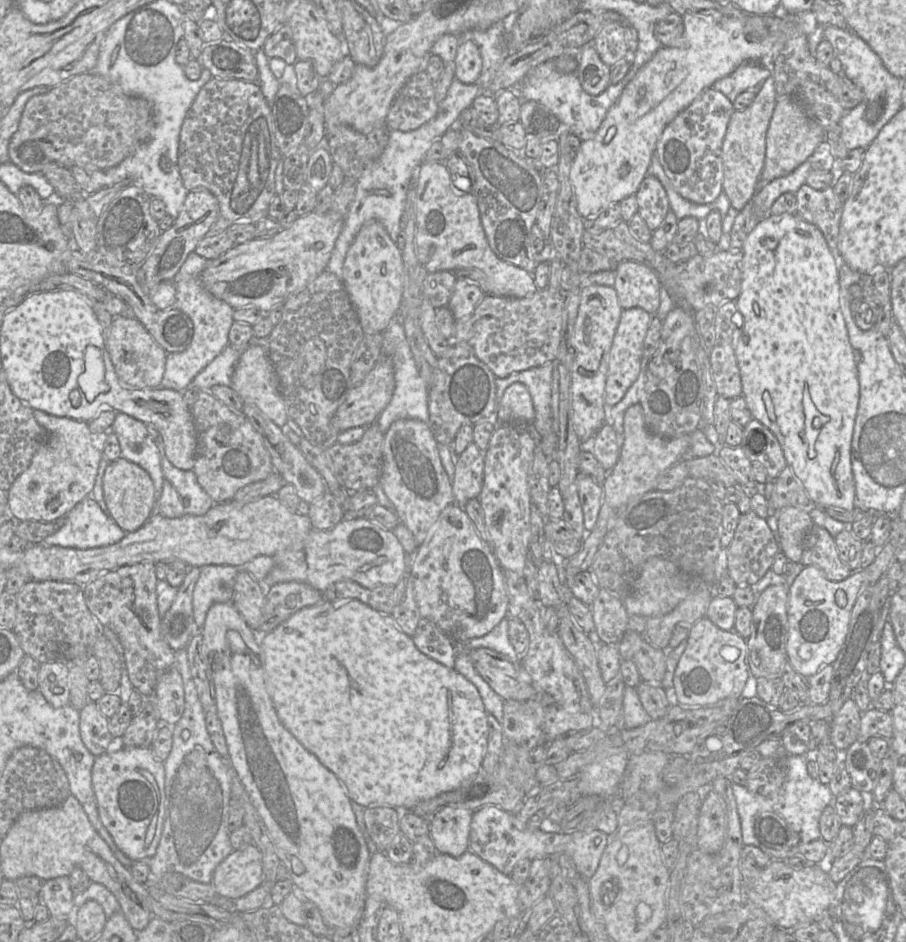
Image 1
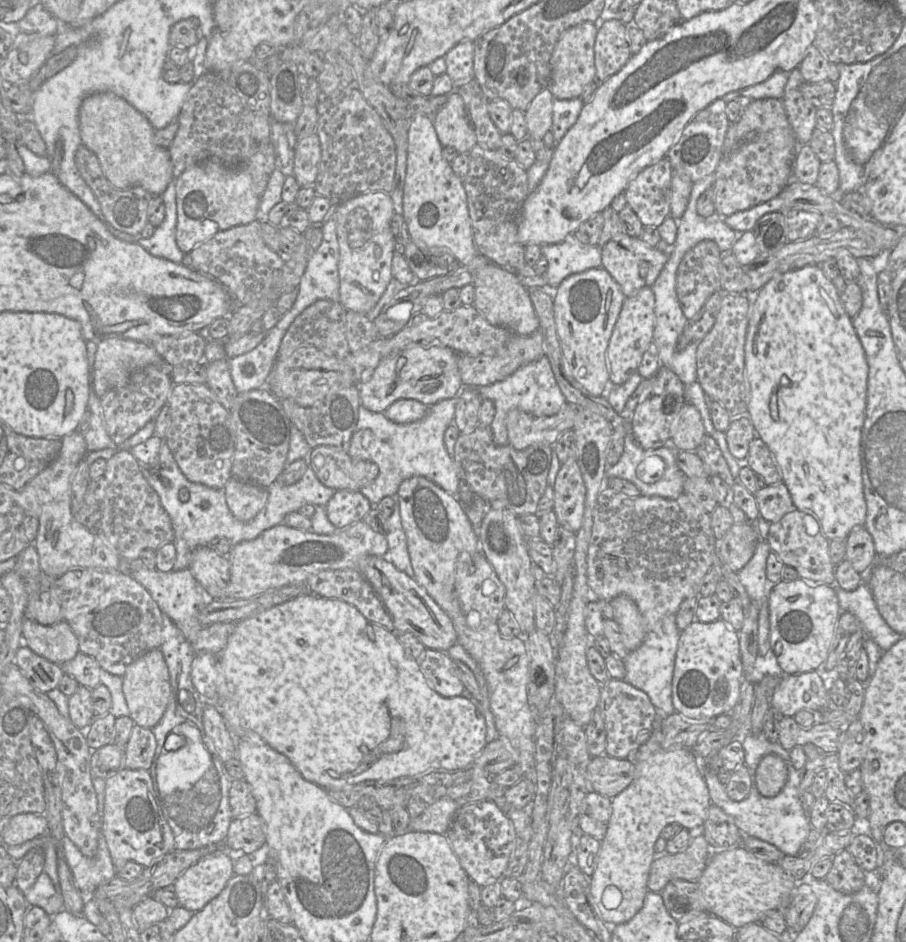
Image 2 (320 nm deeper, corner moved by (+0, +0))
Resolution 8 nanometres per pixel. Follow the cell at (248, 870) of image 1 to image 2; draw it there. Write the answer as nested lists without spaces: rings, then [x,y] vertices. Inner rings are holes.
[[[214,851],[187,868],[173,883],[173,891],[182,906],[196,913],[224,889],[234,875],[235,853]]]

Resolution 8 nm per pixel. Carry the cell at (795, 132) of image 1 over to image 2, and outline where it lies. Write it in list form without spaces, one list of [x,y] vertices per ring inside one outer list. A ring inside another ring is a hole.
[[[627,233],[614,236],[601,247],[602,267],[620,285],[626,297],[634,295],[643,287],[651,287],[670,254],[659,251],[646,244],[641,238],[631,237]]]

